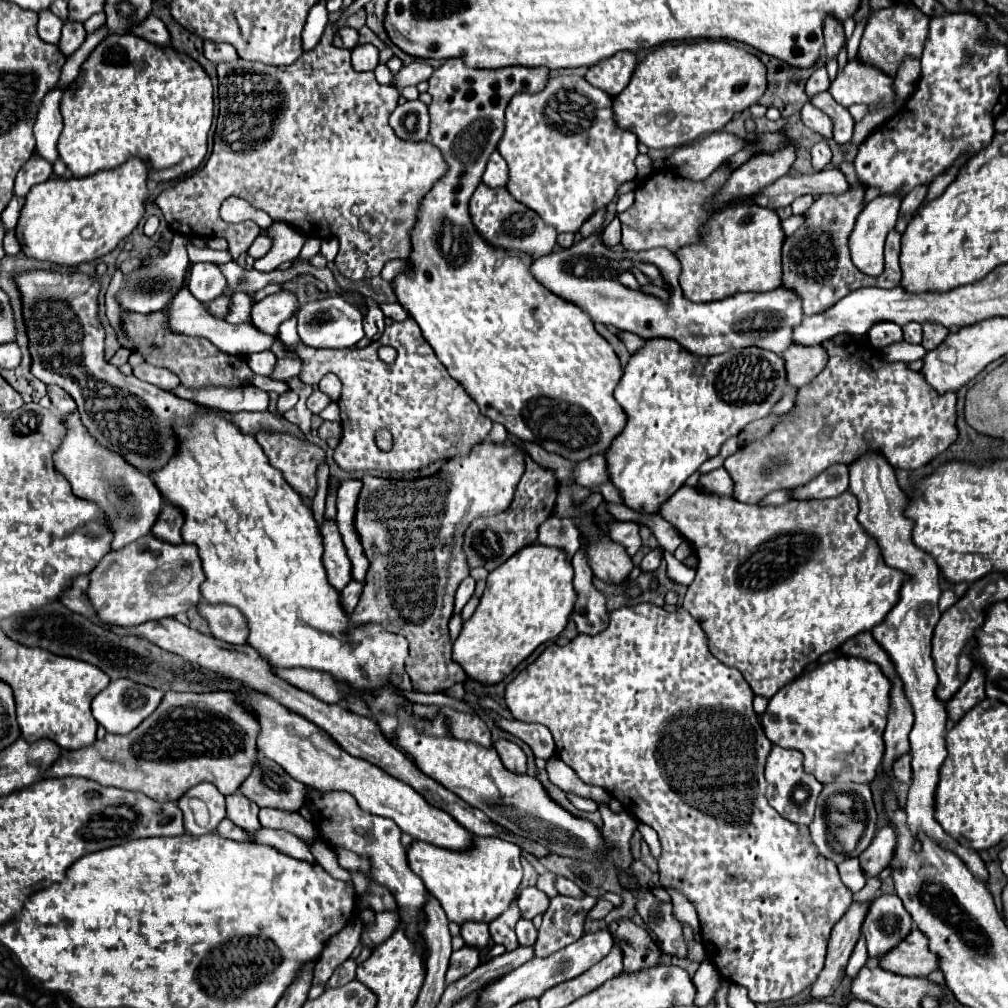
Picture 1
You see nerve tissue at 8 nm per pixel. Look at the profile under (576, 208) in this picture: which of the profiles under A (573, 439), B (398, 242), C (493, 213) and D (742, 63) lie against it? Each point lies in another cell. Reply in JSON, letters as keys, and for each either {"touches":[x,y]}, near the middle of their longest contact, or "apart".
{"A":{"touches":[509,101]},"B":"apart","C":{"touches":[531,209]},"D":{"touches":[612,110]}}

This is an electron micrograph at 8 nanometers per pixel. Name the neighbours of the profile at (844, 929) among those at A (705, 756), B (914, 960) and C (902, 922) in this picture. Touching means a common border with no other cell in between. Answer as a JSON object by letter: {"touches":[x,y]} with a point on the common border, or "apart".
{"A":{"touches":[827,944]},"B":"apart","C":{"touches":[864,918]}}

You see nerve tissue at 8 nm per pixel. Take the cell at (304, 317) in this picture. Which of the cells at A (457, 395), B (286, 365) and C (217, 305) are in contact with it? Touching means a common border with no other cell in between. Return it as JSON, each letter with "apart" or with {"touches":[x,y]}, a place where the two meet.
{"A":{"touches":[324,347]},"B":"apart","C":"apart"}

